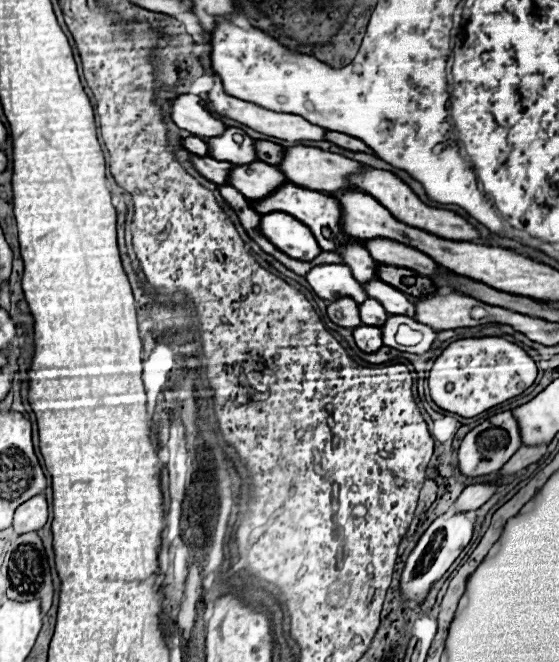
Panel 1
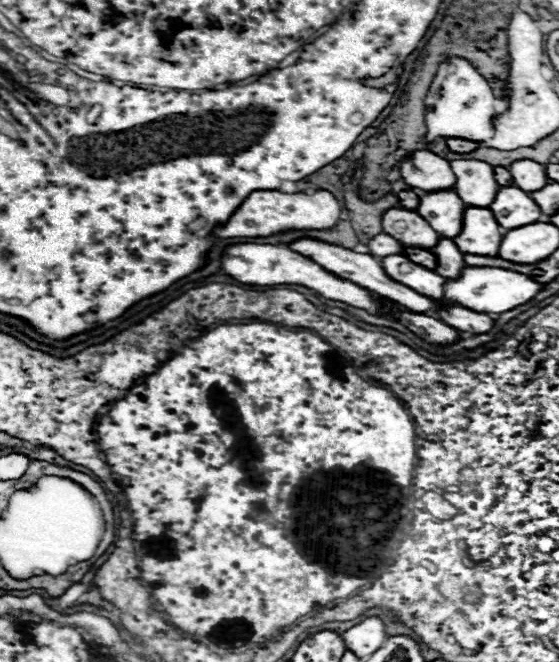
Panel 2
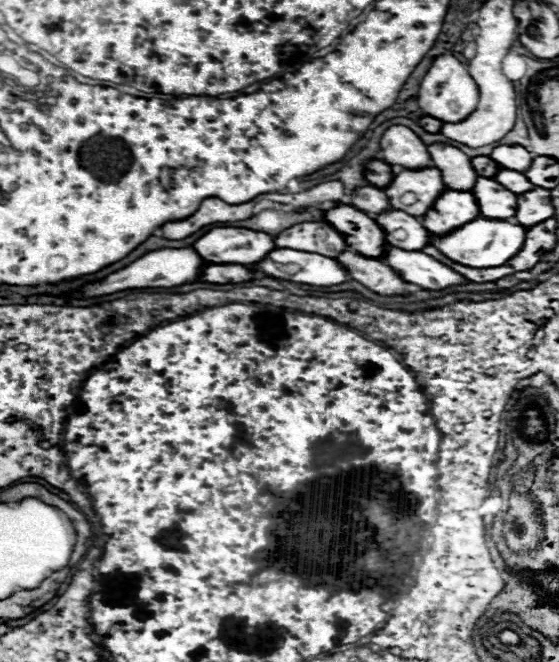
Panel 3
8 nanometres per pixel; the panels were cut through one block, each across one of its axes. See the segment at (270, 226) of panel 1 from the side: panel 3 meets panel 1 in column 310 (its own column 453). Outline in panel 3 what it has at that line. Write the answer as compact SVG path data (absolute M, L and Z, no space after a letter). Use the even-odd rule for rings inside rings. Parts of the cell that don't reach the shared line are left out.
M476 218L448 236L430 236L430 244L436 246L444 256L472 268L492 268L506 264L512 256L518 254L524 240L526 240L526 228L522 224L516 224L512 220L508 222L508 220L488 220L488 218Z

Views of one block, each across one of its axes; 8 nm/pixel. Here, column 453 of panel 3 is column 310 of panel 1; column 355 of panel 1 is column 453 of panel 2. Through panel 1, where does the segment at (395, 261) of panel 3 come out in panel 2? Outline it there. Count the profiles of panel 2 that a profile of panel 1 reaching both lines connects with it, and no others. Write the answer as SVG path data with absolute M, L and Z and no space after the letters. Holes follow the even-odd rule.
M468 266L462 268L458 278L446 278L442 290L444 290L444 298L450 298L470 310L476 312L506 312L512 310L524 302L528 302L538 290L542 288L542 284L530 280L526 274L518 274L506 268L488 268L488 266Z

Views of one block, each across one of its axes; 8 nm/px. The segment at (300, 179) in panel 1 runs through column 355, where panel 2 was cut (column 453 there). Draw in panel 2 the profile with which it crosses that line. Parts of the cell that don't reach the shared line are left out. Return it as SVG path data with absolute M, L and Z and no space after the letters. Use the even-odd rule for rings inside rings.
M452 160L450 168L456 176L454 190L464 204L478 208L492 204L496 190L500 190L494 178L494 166L482 160Z

